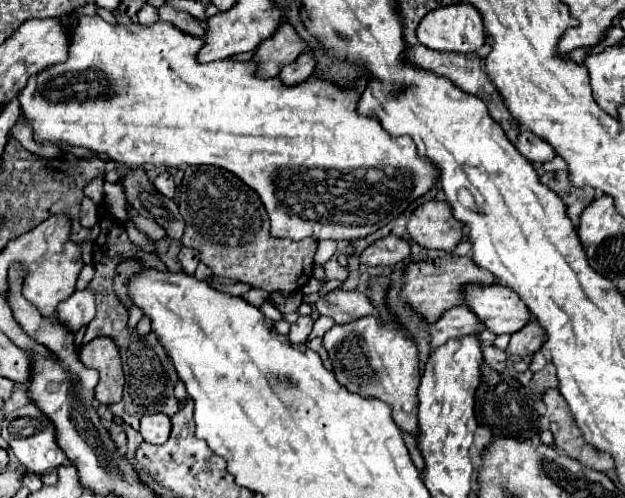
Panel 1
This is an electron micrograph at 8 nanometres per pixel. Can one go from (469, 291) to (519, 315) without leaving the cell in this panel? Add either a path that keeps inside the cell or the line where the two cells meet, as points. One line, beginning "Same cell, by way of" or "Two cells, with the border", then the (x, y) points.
Same cell, by way of (505, 306)

